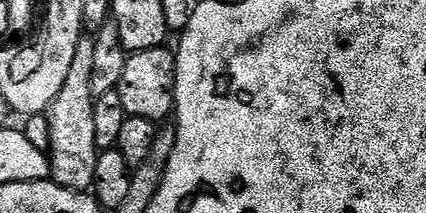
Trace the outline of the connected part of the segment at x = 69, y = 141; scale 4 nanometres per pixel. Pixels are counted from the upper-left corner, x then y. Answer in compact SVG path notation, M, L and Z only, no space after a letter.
M84 36L77 44L77 53L73 56L73 65L69 68L69 76L65 76L65 84L61 84L61 92L53 100L53 104L45 112L49 124L49 140L51 141L49 157L51 159L50 181L70 190L87 192L93 184L93 172L97 172L97 160L101 151L97 148L95 129L93 129L93 44L94 37Z

